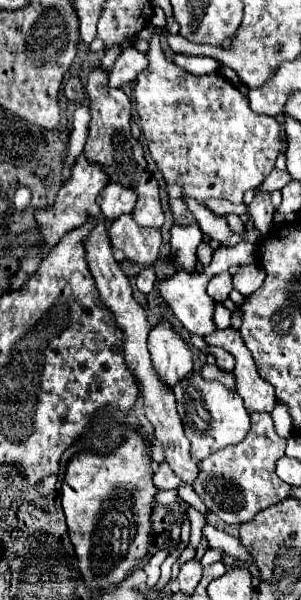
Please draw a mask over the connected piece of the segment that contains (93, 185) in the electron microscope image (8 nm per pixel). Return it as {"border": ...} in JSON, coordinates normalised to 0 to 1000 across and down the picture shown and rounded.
{"border":[[[276,257],[249,267],[243,280],[236,280],[236,293],[229,300],[209,307],[209,313],[196,317],[189,323],[189,333],[183,333],[183,343],[163,347],[163,350],[123,350],[116,353],[116,363],[136,377],[136,387],[156,400],[156,413],[150,417],[169,417],[209,390],[262,380],[302,357],[309,360],[329,360],[336,357],[336,347],[322,343],[322,327],[329,320],[362,307],[362,293],[355,293],[355,283],[349,277],[322,273],[322,270],[296,270]]]}

